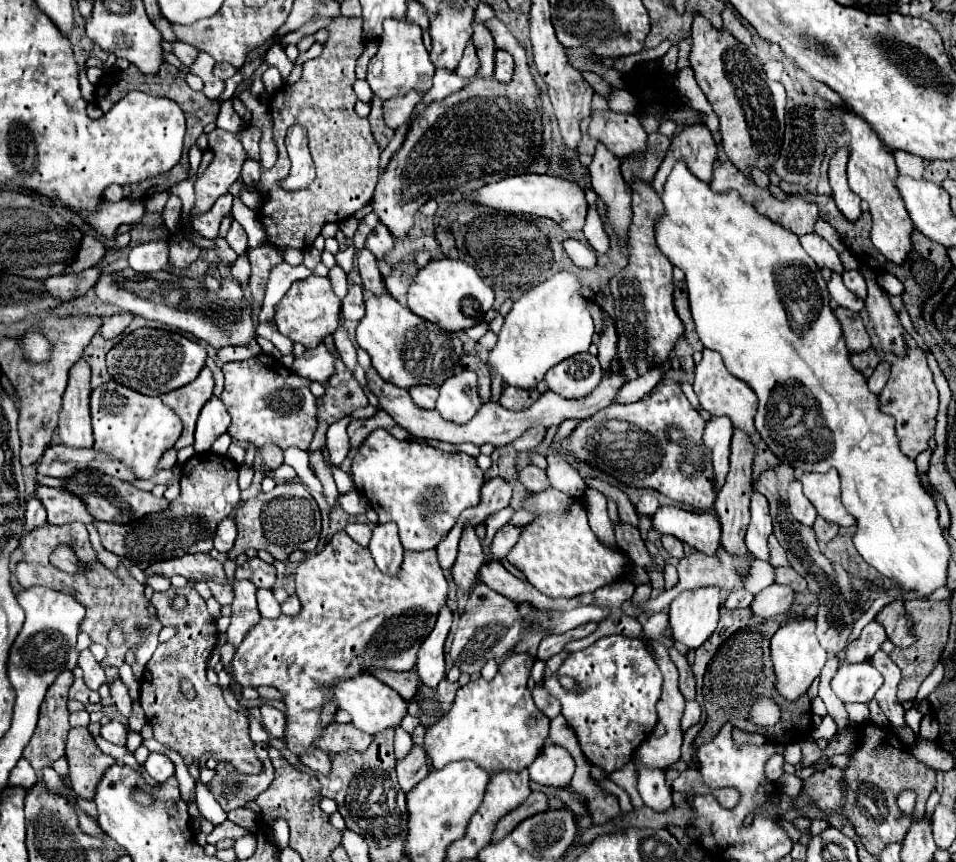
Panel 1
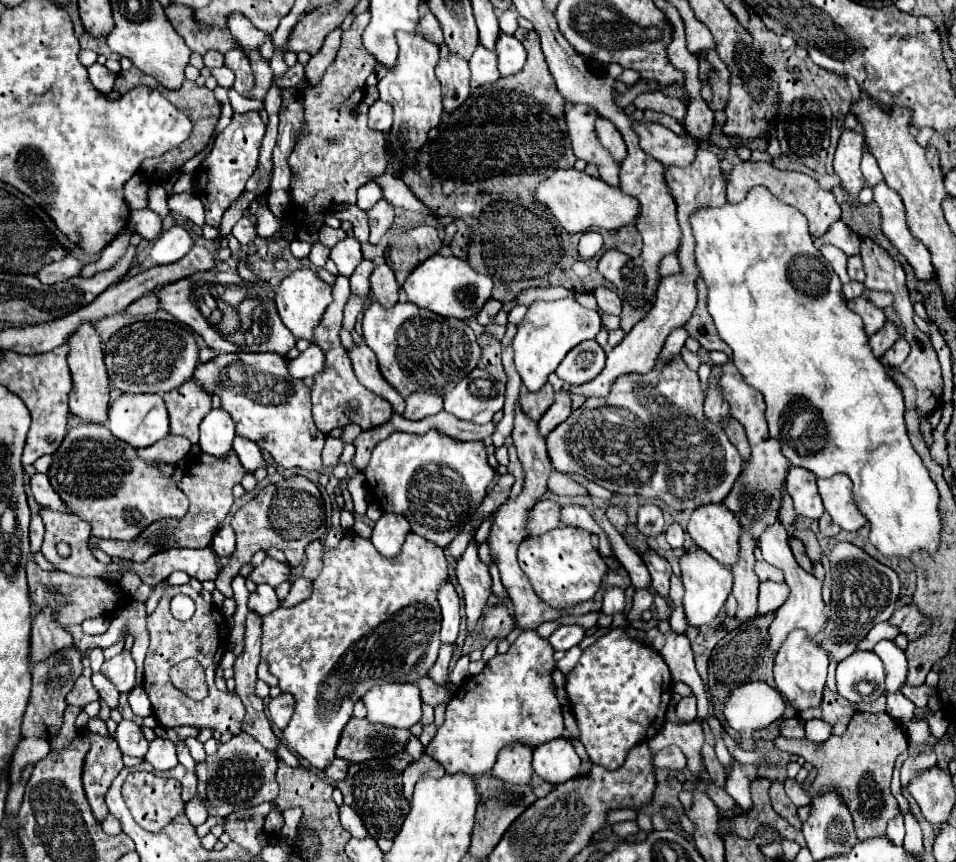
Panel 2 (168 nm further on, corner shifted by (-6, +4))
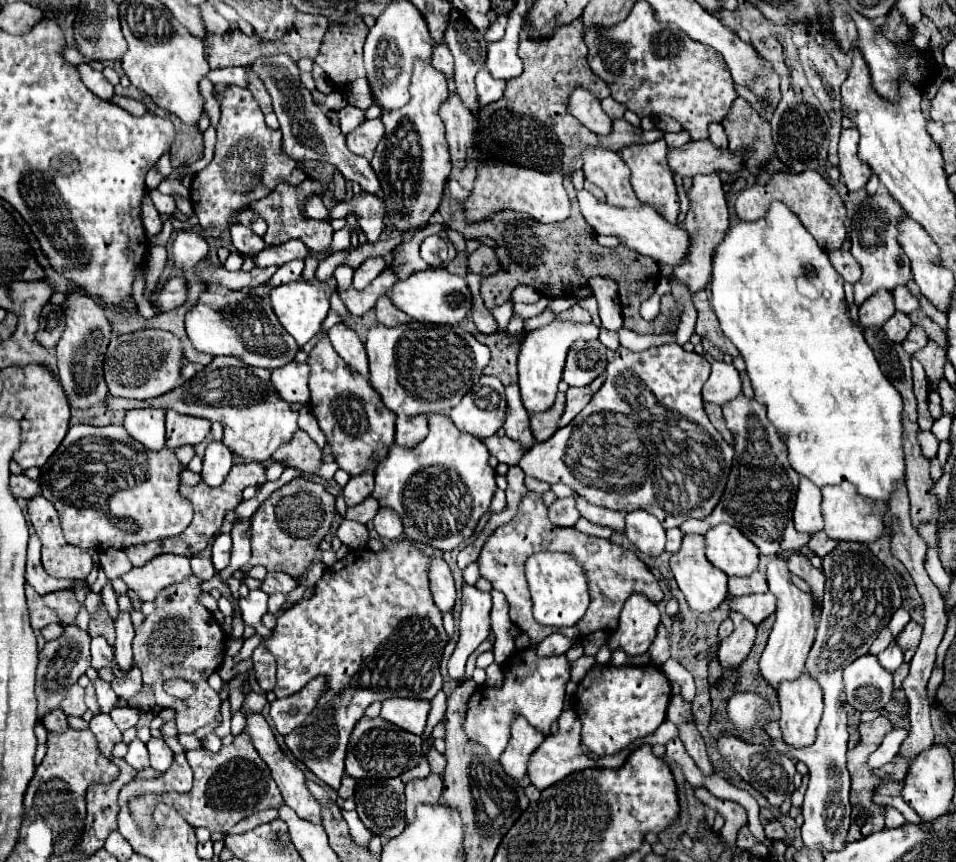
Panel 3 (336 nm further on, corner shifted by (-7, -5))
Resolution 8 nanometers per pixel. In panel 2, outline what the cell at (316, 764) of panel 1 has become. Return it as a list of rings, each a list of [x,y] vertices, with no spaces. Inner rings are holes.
[[[335,759],[335,761],[327,767],[325,775],[327,775],[327,779],[329,779],[329,781],[333,781],[333,783],[343,781],[343,779],[345,779],[345,775],[347,775],[347,767],[349,767],[349,763],[347,763],[347,761],[343,761],[343,759]]]

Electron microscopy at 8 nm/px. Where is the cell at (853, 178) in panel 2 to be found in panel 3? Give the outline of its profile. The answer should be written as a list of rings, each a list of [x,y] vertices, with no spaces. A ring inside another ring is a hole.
[[[856,128],[842,130],[840,146],[838,146],[838,158],[840,158],[838,170],[840,170],[842,180],[850,192],[864,188],[872,176],[870,166],[866,162],[858,160],[856,148],[858,148],[858,130]]]

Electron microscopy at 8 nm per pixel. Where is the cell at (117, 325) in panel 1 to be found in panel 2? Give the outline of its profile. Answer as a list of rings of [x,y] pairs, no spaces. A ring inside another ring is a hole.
[[[149,293],[149,295],[137,299],[133,305],[129,305],[127,313],[131,313],[131,315],[143,315],[143,313],[155,313],[157,309],[159,309],[159,301],[157,301],[157,297],[153,293]]]

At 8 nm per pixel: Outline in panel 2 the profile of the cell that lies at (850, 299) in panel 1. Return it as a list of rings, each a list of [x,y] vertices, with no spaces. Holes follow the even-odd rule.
[[[865,291],[863,293],[863,297],[867,297],[869,301],[873,301],[875,305],[879,305],[881,309],[885,309],[885,307],[889,307],[889,305],[893,305],[893,295],[891,293],[883,293],[883,291]]]

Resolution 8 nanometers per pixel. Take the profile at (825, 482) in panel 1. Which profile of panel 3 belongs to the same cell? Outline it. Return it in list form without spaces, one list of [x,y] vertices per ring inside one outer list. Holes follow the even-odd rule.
[[[842,482],[842,484],[836,484],[836,486],[824,486],[822,488],[822,516],[824,516],[824,522],[826,522],[824,530],[834,540],[846,540],[846,542],[874,542],[874,540],[878,540],[880,534],[884,532],[884,524],[882,524],[880,512],[882,512],[880,506],[868,504],[868,500],[858,498],[856,488],[850,482]]]

